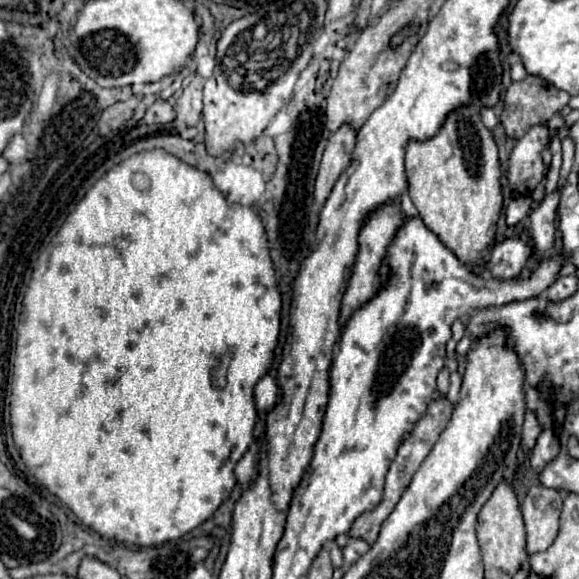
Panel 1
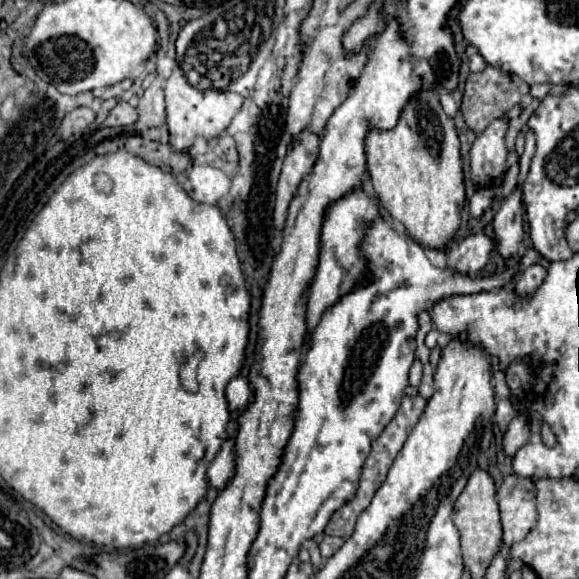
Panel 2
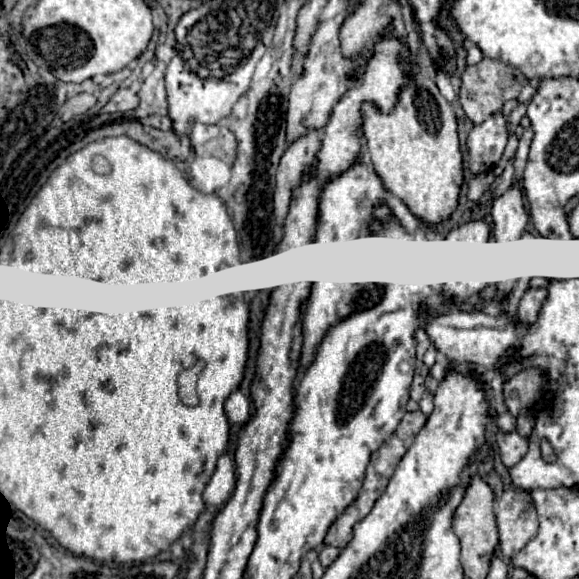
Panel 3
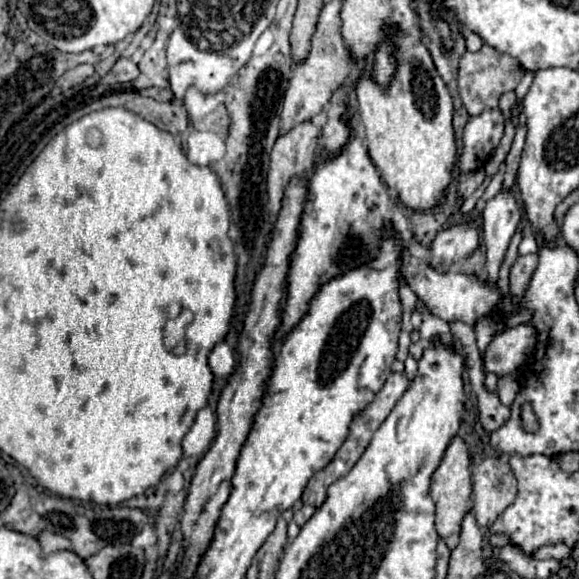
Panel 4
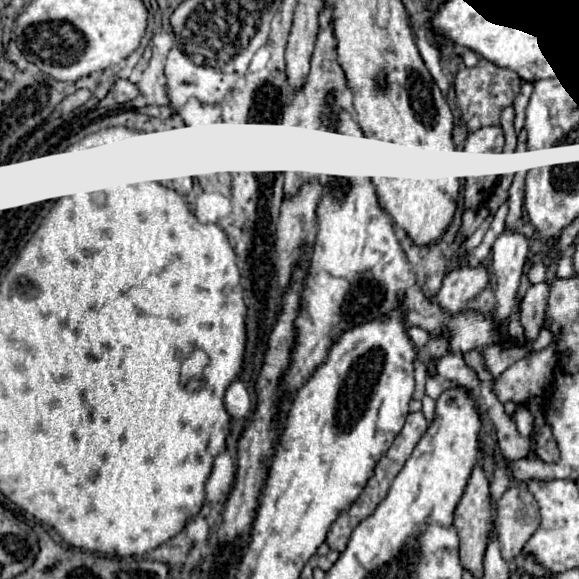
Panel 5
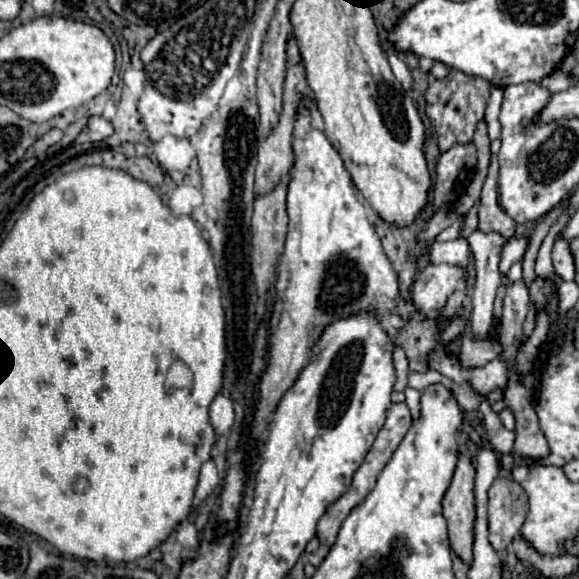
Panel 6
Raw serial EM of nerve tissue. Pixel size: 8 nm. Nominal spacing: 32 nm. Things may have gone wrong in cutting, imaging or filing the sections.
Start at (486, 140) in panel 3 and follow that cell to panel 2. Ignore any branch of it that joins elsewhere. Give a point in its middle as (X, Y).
(488, 154)

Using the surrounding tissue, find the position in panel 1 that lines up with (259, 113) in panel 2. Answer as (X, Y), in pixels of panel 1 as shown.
(297, 114)

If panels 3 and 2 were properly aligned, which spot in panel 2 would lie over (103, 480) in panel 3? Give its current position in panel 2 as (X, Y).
(103, 464)

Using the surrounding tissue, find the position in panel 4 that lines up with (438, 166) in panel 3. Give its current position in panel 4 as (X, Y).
(433, 159)

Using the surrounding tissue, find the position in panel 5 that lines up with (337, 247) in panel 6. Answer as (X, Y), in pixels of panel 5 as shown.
(362, 261)

